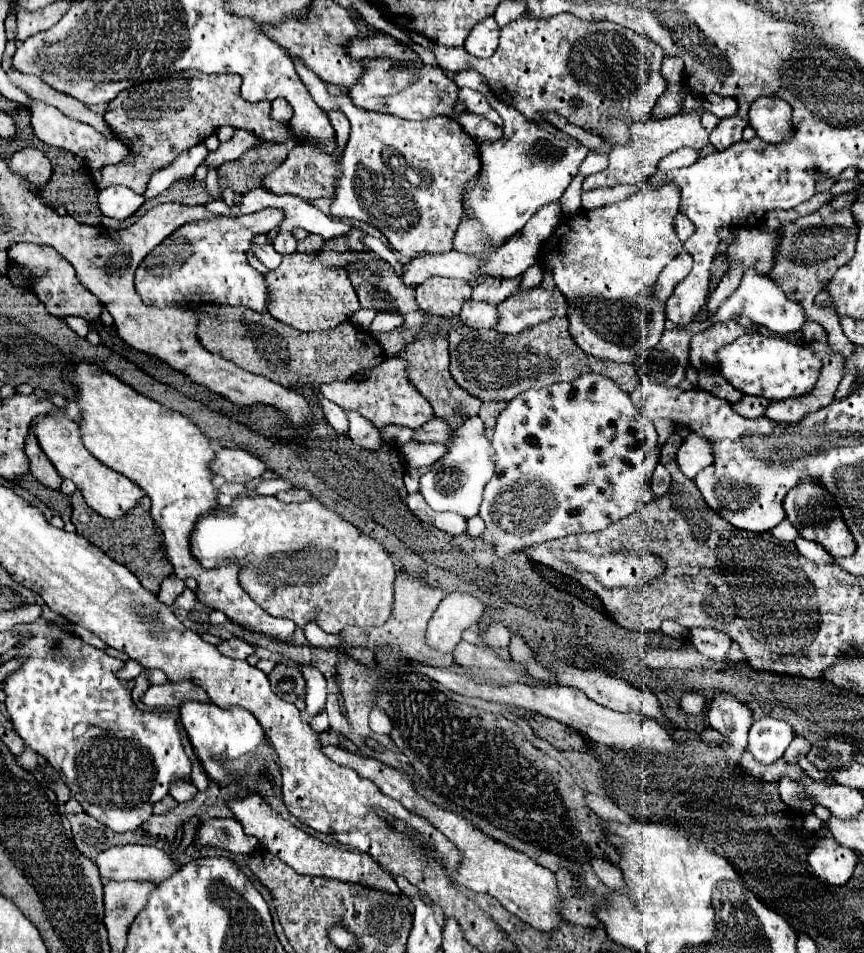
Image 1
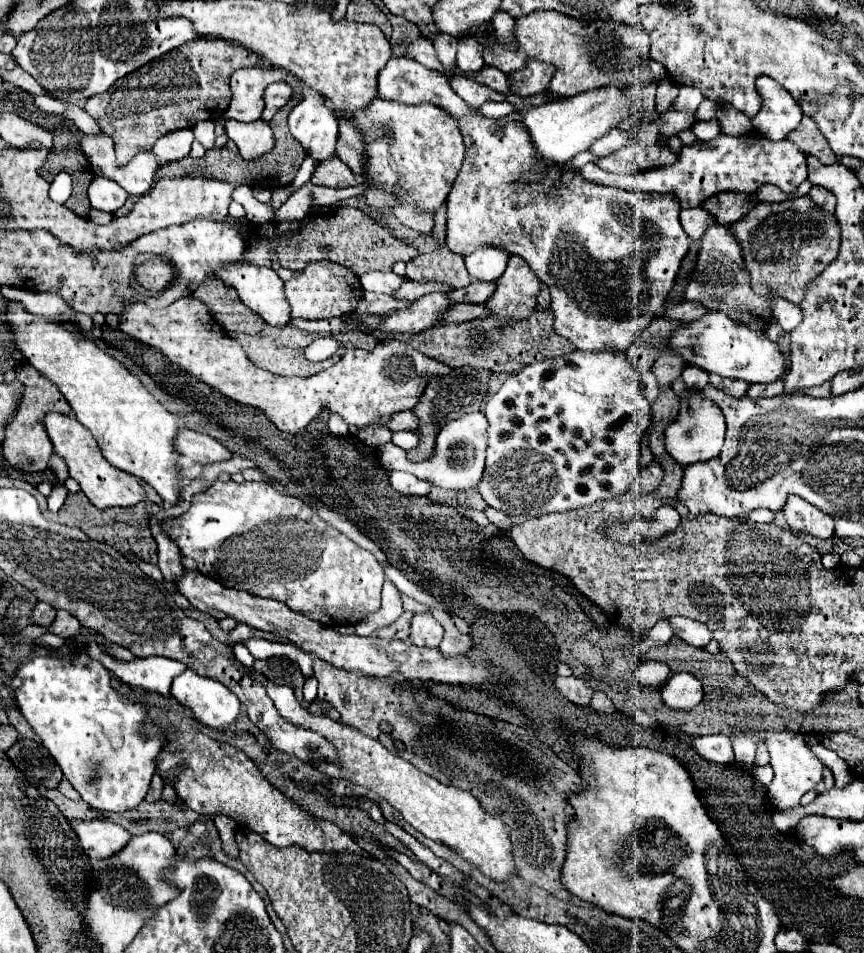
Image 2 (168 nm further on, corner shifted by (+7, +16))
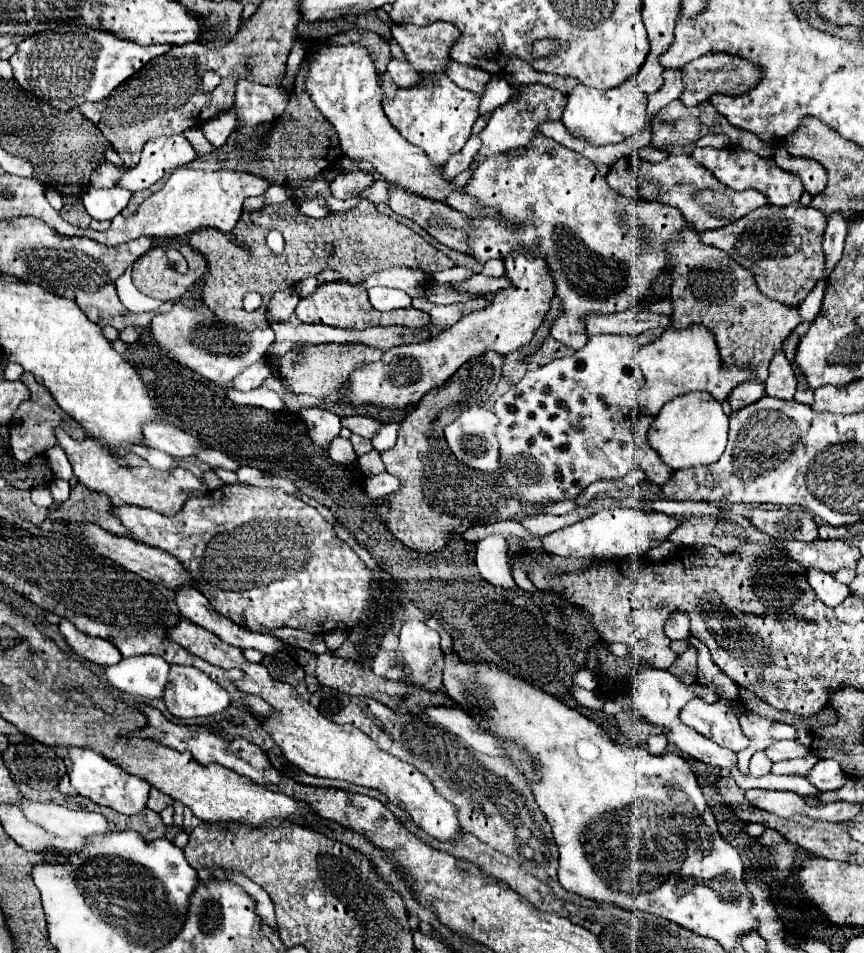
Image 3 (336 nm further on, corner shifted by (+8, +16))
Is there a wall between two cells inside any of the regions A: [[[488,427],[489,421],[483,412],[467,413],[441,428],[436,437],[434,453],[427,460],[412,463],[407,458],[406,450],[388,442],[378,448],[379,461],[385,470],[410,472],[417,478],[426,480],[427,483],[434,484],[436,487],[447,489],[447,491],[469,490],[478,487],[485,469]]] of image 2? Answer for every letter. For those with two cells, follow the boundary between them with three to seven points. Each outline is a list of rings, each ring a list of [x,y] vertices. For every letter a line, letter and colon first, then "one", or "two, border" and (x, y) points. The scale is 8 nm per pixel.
A: one

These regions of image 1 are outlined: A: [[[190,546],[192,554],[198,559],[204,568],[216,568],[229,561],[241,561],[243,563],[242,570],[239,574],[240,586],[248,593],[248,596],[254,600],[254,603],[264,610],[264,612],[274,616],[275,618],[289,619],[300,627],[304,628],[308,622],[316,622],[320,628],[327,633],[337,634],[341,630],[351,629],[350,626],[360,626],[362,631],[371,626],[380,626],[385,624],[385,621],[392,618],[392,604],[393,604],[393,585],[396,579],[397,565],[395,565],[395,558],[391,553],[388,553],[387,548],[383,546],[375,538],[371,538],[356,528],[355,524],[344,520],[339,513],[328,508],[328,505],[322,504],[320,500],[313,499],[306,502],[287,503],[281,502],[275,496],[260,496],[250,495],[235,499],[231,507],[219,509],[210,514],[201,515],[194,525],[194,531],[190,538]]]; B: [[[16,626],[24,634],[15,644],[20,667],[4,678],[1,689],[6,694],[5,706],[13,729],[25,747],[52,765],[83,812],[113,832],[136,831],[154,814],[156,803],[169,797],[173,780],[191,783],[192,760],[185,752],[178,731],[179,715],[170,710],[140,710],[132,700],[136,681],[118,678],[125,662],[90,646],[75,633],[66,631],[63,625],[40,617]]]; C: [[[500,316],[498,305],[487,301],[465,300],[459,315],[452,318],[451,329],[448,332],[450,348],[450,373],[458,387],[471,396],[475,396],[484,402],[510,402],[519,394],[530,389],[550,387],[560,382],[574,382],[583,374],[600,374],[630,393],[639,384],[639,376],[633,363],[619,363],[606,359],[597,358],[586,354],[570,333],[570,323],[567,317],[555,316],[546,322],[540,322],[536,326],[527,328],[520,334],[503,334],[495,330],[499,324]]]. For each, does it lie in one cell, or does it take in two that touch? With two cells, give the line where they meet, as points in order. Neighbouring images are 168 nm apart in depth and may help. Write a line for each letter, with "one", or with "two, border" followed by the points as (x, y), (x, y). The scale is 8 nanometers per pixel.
A: one
B: one
C: two, border (459, 315), (458, 317), (467, 325), (478, 329), (494, 330)

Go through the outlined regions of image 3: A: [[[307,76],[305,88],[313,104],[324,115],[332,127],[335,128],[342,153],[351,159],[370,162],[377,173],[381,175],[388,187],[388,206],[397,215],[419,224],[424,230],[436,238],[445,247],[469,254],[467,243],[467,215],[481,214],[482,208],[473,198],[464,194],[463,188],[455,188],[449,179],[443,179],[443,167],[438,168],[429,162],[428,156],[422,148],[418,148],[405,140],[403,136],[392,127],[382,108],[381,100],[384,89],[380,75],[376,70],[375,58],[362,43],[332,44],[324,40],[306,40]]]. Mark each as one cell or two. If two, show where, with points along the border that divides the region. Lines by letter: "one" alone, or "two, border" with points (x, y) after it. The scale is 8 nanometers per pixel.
A: two, border (384, 180), (393, 181), (418, 195), (443, 201), (466, 215)

